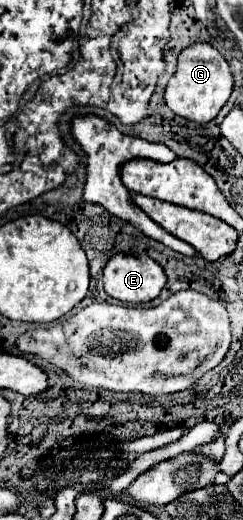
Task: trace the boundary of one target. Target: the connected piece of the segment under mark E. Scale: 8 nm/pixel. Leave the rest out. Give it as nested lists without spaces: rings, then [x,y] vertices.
[[[113,255],[103,269],[107,295],[123,303],[147,303],[165,287],[165,271],[149,255]]]

